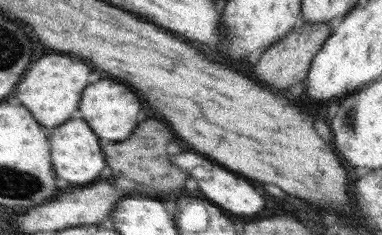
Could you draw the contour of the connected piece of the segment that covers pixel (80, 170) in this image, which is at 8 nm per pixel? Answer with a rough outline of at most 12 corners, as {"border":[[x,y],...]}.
{"border":[[81,117],[49,130],[55,175],[88,185],[106,168]]}

